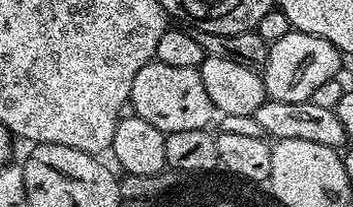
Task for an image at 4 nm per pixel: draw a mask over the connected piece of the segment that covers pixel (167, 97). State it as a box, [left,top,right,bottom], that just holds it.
[130,60,217,135]

